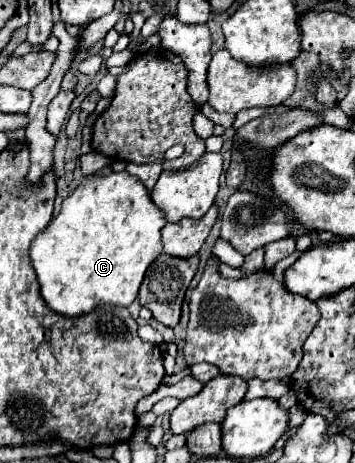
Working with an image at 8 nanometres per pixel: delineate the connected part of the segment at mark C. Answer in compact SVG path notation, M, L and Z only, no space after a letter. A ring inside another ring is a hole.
M121 171L121 173L113 173L113 175L107 175L107 177L97 177L97 175L87 175L83 179L83 183L63 201L63 207L61 207L61 213L57 217L51 219L51 223L35 237L35 241L31 243L31 261L33 261L33 267L35 267L35 273L37 273L37 279L39 279L39 285L41 285L41 295L47 303L47 307L59 315L65 315L65 317L81 317L81 315L87 315L91 313L97 305L105 305L105 303L111 303L111 305L121 305L121 307L129 307L135 299L137 299L137 293L139 293L139 285L145 277L145 271L147 267L161 255L161 229L165 225L165 217L163 217L163 211L159 211L159 207L151 201L149 197L149 191L143 187L143 183L139 179L135 179L133 175L129 175L127 171Z

